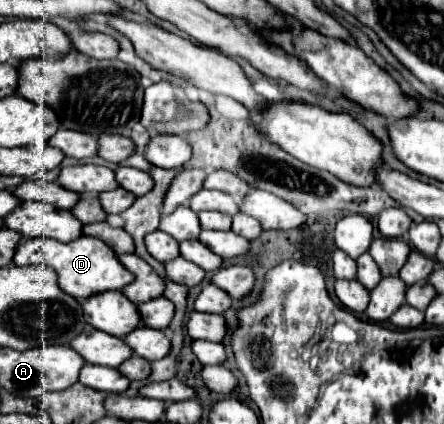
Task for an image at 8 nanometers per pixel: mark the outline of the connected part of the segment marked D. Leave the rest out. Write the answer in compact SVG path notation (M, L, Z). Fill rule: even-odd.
M82 235L80 239L72 243L60 243L52 239L22 239L18 245L16 265L46 265L52 267L58 273L58 283L60 289L66 291L68 295L74 295L74 299L88 299L94 293L110 291L110 289L124 289L134 281L134 275L120 263L114 251L106 247L100 239L86 237Z

